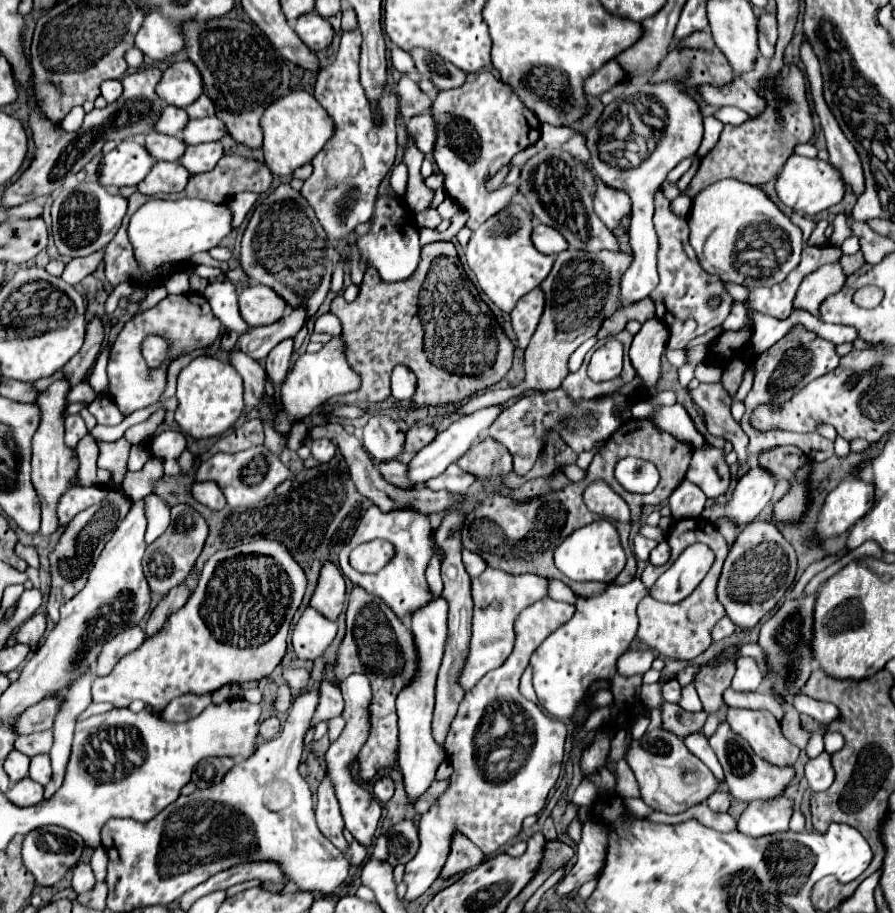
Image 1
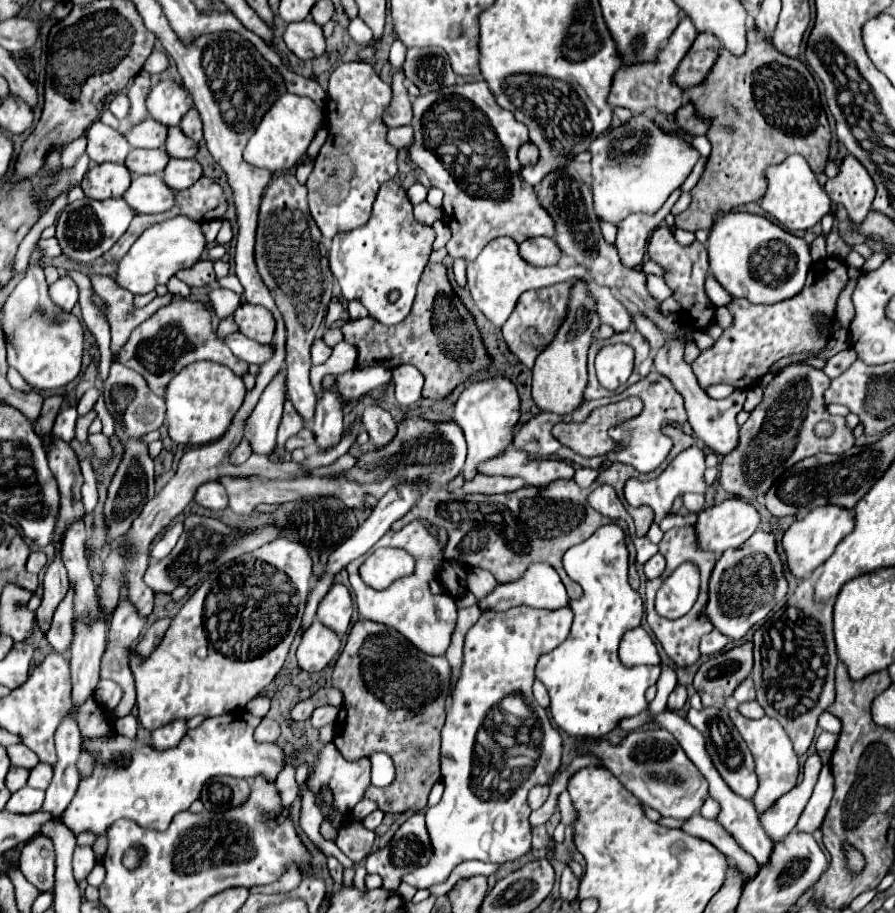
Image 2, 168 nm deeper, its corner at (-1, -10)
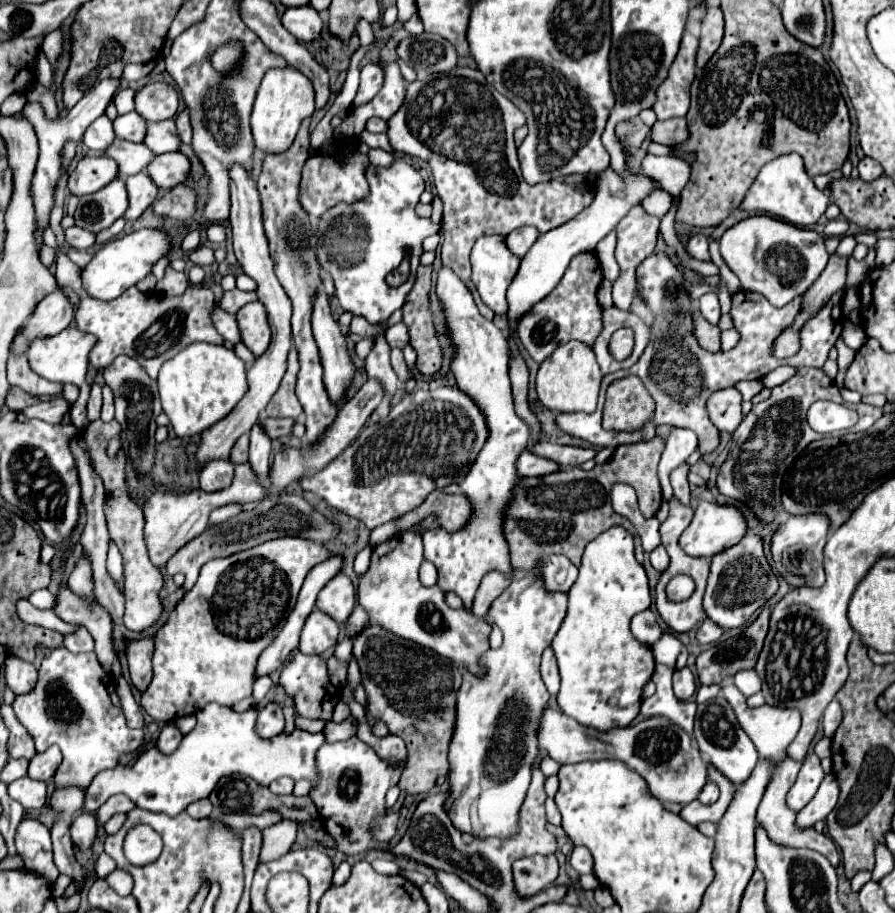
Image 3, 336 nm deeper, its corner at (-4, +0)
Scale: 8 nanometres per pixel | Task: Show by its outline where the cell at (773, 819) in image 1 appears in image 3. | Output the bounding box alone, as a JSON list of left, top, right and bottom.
[787,754,825,812]

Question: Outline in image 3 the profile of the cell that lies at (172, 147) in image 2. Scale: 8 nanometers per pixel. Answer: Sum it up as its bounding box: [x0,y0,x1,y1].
[145,120,181,154]

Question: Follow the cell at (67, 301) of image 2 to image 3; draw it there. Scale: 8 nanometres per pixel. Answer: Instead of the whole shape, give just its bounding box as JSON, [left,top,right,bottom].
[13,286,73,352]

